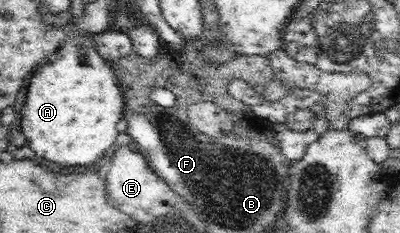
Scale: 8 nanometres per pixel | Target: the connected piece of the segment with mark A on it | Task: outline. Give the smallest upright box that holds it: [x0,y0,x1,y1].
[21,29,124,166]

